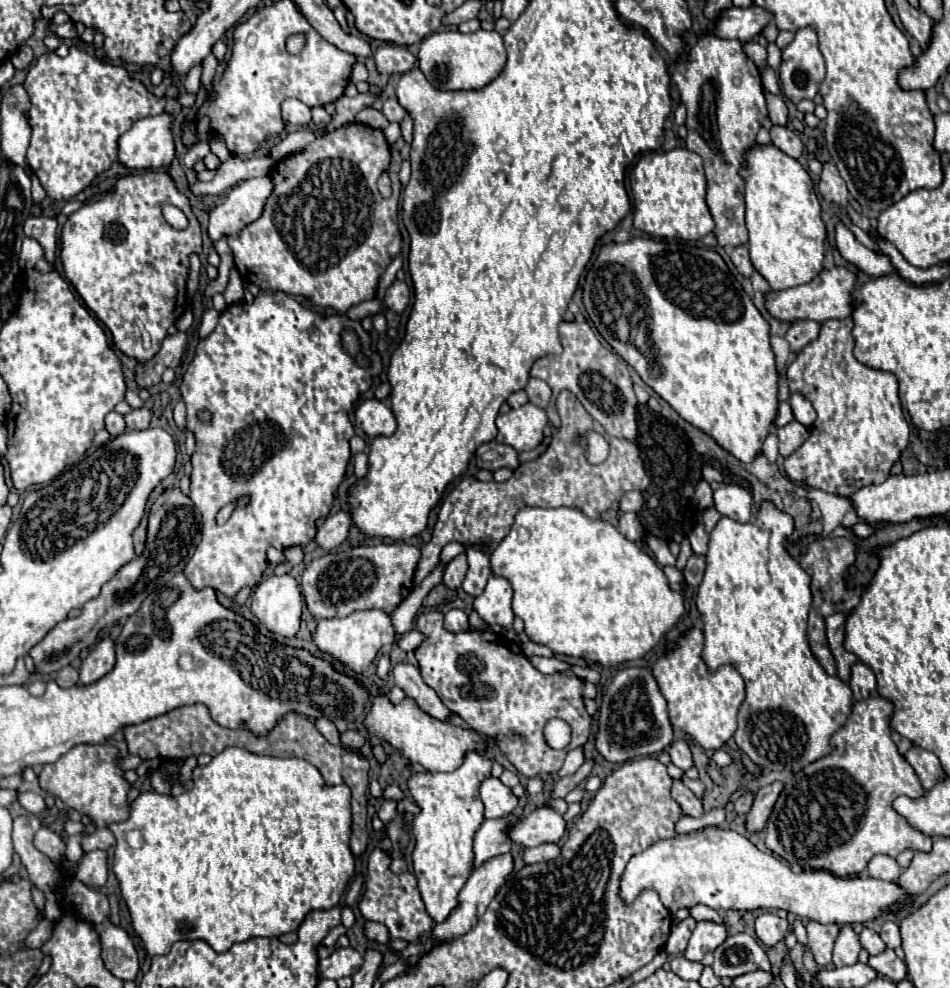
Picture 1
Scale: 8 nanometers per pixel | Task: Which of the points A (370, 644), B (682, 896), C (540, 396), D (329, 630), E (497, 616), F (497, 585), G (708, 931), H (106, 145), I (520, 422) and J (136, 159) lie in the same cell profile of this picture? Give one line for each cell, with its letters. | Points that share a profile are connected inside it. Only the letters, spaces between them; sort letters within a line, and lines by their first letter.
A D
B
C
E F
G
H
I
J

